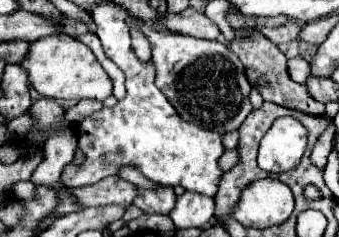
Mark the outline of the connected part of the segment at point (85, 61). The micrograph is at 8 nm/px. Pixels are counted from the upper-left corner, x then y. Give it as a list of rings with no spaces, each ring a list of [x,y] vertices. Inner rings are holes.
[[[61,34],[61,36],[45,36],[37,42],[31,42],[27,58],[21,66],[29,72],[31,86],[47,98],[63,98],[63,100],[105,100],[113,92],[113,82],[107,72],[101,68],[93,52],[81,44],[79,40]]]

